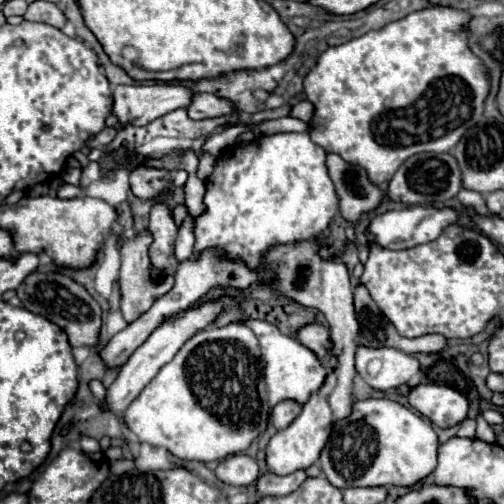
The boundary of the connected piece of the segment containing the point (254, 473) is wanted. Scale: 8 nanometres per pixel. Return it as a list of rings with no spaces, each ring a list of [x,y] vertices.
[[[232,454],[216,466],[218,480],[232,484],[232,486],[248,486],[258,478],[258,464],[254,458],[246,454]]]

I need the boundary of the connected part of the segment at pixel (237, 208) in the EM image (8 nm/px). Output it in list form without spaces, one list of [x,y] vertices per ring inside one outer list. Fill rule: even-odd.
[[[308,132],[258,136],[250,144],[230,148],[218,158],[214,172],[206,180],[206,188],[206,212],[196,218],[194,226],[194,256],[208,246],[216,246],[220,252],[226,252],[226,256],[242,258],[250,268],[256,268],[264,252],[276,244],[292,244],[324,232],[338,212],[338,196],[326,170],[326,152],[310,140]]]

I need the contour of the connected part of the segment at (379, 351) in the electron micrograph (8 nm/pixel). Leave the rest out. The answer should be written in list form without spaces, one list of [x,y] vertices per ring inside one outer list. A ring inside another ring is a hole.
[[[359,346],[355,356],[355,368],[363,380],[374,390],[390,390],[406,384],[418,370],[420,364],[412,354],[400,352],[396,348],[368,348]],[[370,372],[376,372],[376,376],[370,376]]]

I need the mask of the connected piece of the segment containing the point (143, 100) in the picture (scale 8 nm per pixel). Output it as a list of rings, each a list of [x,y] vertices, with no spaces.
[[[184,84],[116,86],[112,112],[120,124],[146,126],[176,108],[188,108],[192,96],[194,90]]]

